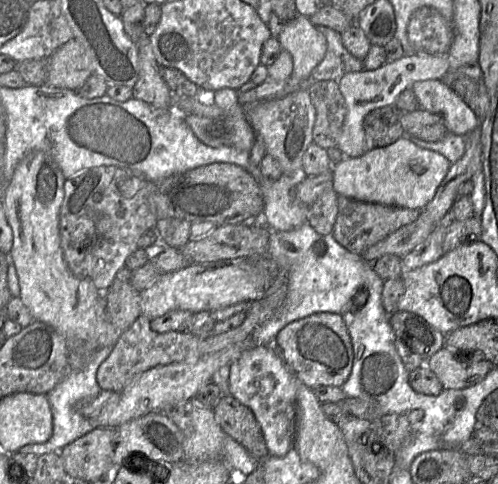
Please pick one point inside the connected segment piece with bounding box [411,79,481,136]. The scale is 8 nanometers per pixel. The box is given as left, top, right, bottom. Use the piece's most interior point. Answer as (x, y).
(435, 96)

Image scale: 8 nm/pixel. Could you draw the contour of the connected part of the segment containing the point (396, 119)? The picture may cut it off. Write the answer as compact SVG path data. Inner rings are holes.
M384 106L365 116L363 128L371 147L387 146L405 135L402 114L395 106Z

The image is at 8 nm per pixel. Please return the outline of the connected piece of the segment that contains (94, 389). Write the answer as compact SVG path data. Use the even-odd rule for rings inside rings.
M113 347L99 349L89 363L79 371L72 373L58 383L54 389L47 393L47 398L52 412L53 431L50 439L40 444L28 444L22 446L18 453L31 453L38 457L51 453L59 452L65 446L80 438L81 436L94 430L96 427L90 422L89 418L83 416L76 410L79 402L89 402L99 395L102 391L97 383L96 373L102 362L109 356Z

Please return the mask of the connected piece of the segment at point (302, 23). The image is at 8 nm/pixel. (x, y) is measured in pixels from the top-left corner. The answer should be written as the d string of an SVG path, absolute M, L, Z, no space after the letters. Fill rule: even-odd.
M297 15L286 22L278 36L280 46L290 53L293 70L286 80L282 96L307 88L313 69L321 62L326 52L324 36L317 30L308 17Z

